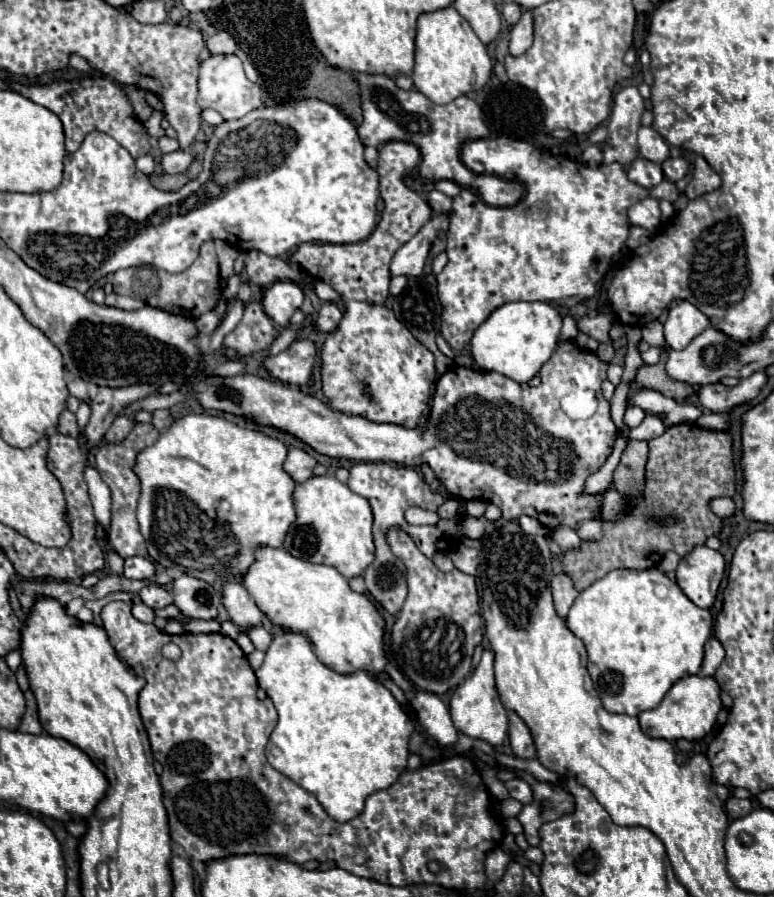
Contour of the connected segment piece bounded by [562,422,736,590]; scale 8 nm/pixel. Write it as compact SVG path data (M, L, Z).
M676 424L666 428L658 438L648 440L648 462L646 462L646 494L622 520L604 522L604 538L600 542L584 542L582 548L566 552L562 558L564 572L574 580L578 590L588 588L594 580L602 578L616 568L654 568L668 550L674 550L678 556L690 554L696 546L704 544L708 536L720 532L722 520L712 514L708 500L716 496L734 496L734 458L732 458L732 436L730 432L716 432L700 428L698 424Z

